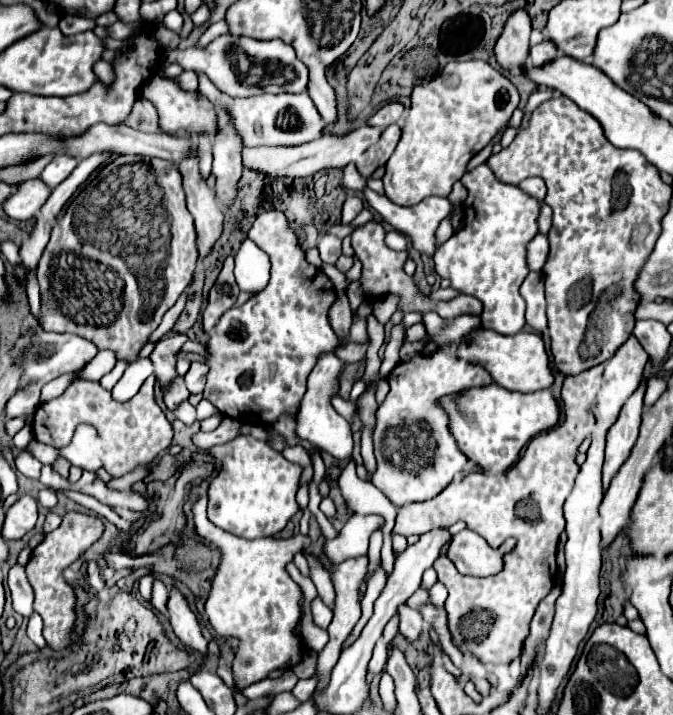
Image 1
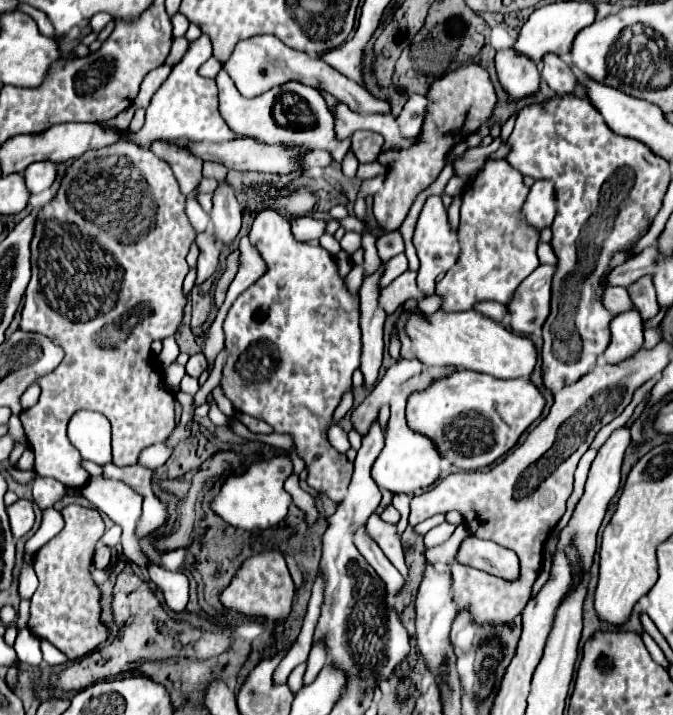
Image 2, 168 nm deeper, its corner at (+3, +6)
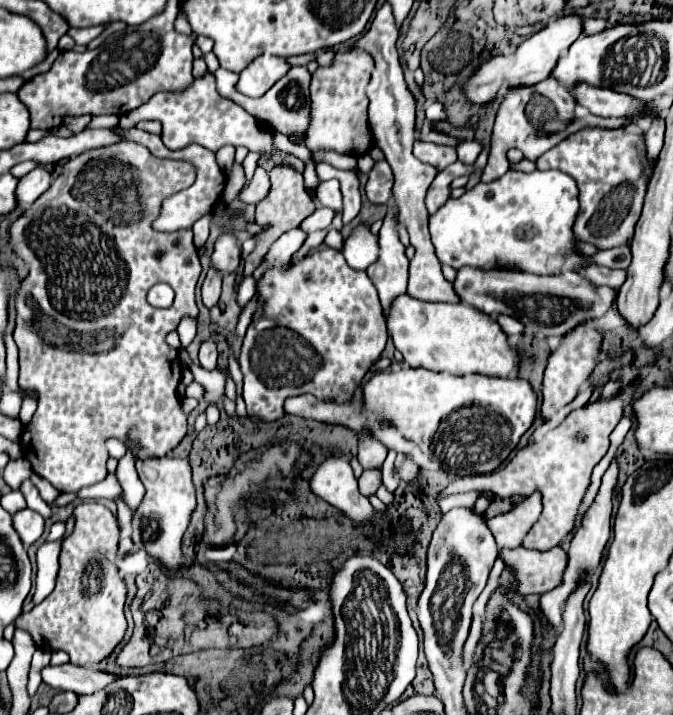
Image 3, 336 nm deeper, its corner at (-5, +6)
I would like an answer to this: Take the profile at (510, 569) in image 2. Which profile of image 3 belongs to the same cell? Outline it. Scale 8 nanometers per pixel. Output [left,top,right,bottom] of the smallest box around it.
[499,546,567,594]

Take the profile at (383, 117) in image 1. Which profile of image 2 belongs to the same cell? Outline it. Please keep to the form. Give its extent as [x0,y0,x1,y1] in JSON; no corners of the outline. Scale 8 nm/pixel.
[223,34,391,114]

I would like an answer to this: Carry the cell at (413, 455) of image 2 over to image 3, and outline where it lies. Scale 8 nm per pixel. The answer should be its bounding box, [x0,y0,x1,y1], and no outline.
[397,454,419,480]

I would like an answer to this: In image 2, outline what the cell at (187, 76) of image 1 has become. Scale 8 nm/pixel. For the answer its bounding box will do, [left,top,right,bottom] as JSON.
[199,56,221,78]

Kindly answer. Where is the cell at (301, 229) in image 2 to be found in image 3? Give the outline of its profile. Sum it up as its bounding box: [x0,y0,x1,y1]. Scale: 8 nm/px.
[253,228,307,280]

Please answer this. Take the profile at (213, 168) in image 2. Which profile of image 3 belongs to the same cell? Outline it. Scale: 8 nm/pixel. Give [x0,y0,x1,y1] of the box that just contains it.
[217,146,235,172]

